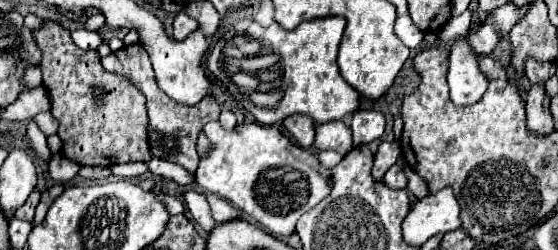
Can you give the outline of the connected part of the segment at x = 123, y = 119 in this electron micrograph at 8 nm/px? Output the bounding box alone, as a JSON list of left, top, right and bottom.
[36,20,152,166]

